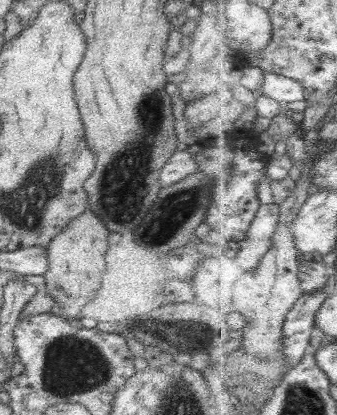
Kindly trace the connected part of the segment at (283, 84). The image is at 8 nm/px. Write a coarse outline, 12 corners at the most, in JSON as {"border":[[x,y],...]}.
{"border":[[268,71],[259,94],[283,104],[306,101],[297,80]]}

